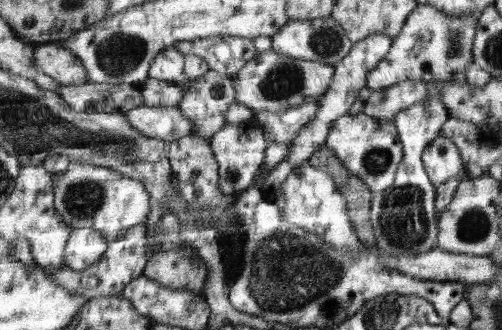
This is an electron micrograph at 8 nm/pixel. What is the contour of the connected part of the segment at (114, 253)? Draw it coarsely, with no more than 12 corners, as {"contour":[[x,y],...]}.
{"contour":[[147,228],[108,242],[81,271],[46,266],[52,282],[82,298],[121,296],[146,266]]}

